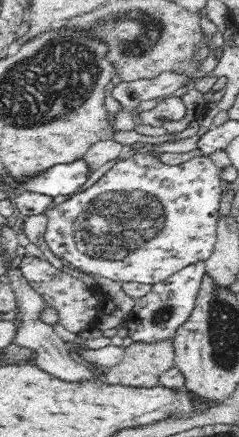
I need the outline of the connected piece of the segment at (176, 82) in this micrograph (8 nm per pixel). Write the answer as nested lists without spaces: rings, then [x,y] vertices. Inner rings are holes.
[[[163,71],[153,79],[138,79],[137,81],[120,82],[108,94],[121,104],[121,110],[115,114],[115,129],[133,130],[135,124],[133,116],[139,111],[141,101],[165,99],[173,94],[179,87],[189,81],[187,75],[174,71]]]

